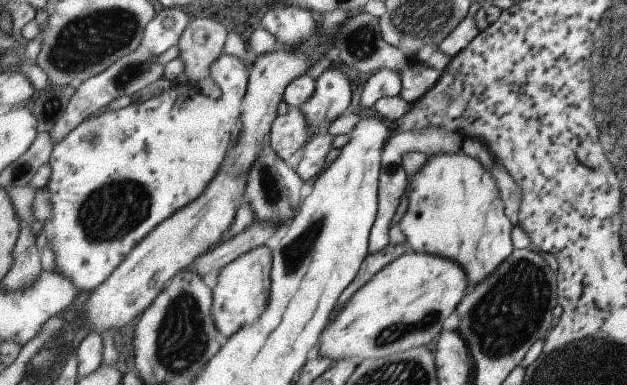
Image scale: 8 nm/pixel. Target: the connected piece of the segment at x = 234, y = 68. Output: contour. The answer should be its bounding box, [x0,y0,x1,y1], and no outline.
[211,54,251,98]

